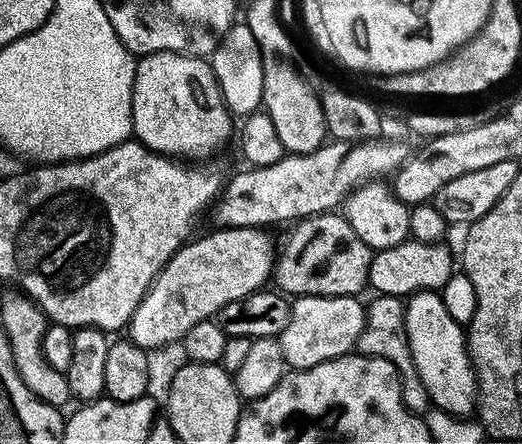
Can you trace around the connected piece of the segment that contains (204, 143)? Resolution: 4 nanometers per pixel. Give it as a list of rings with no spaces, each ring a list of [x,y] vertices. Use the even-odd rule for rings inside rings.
[[[161,51],[137,60],[132,121],[133,138],[157,155],[168,155],[178,161],[206,161],[229,141],[232,114],[205,58]]]

